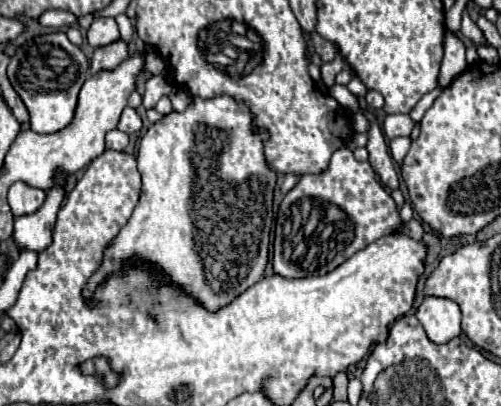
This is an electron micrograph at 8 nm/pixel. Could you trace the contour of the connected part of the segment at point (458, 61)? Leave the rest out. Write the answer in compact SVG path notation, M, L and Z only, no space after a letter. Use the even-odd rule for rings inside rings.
M448 31L444 41L444 61L440 71L440 87L448 87L462 71L466 69L466 47L456 37L456 33Z

